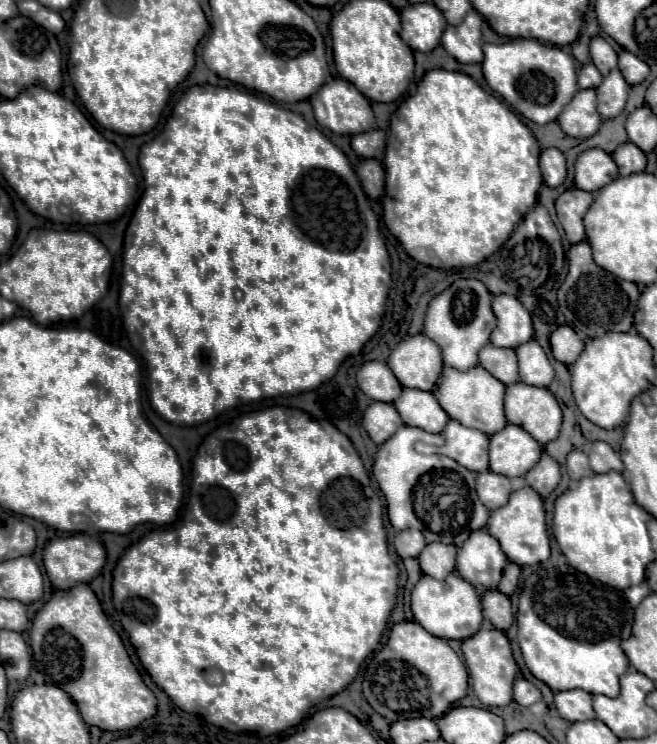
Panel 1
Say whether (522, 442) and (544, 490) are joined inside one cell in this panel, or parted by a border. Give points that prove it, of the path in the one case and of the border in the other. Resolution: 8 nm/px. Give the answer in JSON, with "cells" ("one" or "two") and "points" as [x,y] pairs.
{"cells":"two","points":[[521,479],[523,477],[526,477],[526,474],[540,461],[543,452]]}

